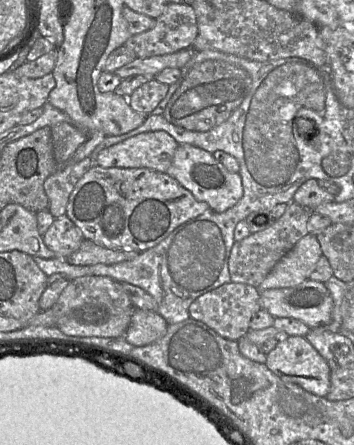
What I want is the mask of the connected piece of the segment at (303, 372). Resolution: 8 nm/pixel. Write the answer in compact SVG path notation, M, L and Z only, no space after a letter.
M304 336L280 340L267 354L265 365L283 381L326 397L330 390L331 368Z

